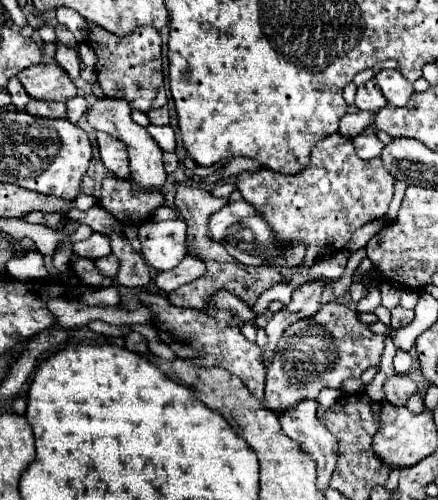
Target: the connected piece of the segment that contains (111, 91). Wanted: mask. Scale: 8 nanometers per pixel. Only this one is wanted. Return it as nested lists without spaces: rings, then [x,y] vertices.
[[[90,26],[88,44],[94,48],[98,62],[98,84],[108,98],[126,98],[132,110],[150,112],[154,108],[162,108],[168,102],[164,72],[162,72],[162,54],[160,54],[160,34],[156,28],[138,26],[126,36],[116,36],[100,26]]]

